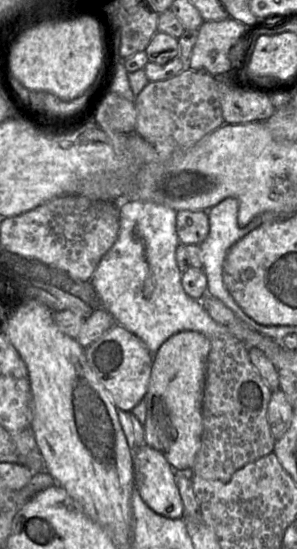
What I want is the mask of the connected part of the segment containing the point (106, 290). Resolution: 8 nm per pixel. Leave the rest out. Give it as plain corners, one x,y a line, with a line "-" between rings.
129,201
122,203
119,208
120,227
118,238
114,245
110,248
110,250
100,260
90,280
100,298
102,308
108,311
115,318
116,323
122,325
124,328
126,328
128,331
130,331
143,341
143,343
146,345
151,355
153,356
153,360
161,345
169,337
181,331
197,331
205,335
210,340
212,340
213,338
218,338
219,336
233,336
226,326
223,326
212,319
212,317
203,307
200,300
195,300
188,296
182,287
182,272
180,271
176,261
176,250
180,245
180,241
176,232
176,215
177,212
172,208
154,202

